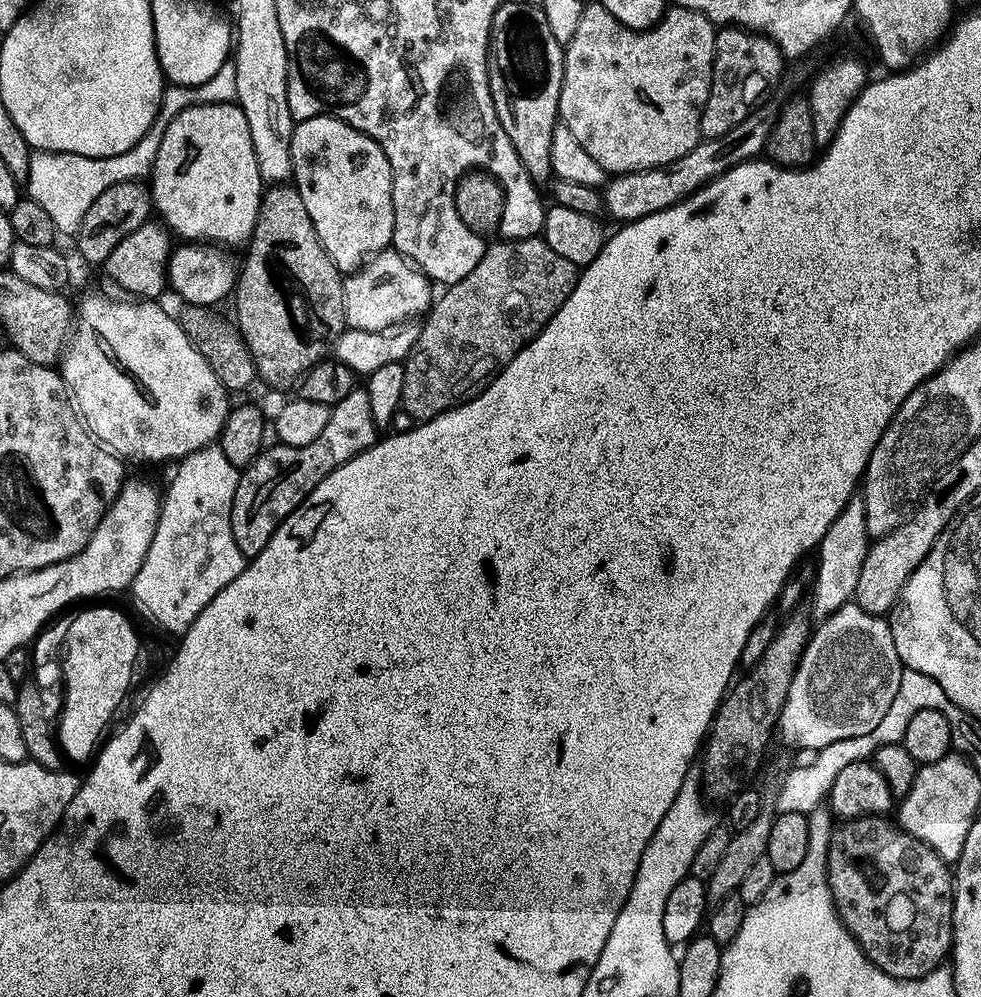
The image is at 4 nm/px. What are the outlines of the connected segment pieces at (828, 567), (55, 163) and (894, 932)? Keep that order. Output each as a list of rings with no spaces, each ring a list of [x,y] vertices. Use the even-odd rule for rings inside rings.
[[[860,498],[849,500],[848,505],[834,518],[830,530],[821,538],[816,556],[816,581],[812,584],[812,608],[810,612],[817,621],[834,614],[839,607],[853,599],[858,578],[861,577],[862,562],[870,547],[866,530],[866,510]]]
[[[168,86],[160,97],[160,110],[156,113],[156,121],[148,128],[148,133],[137,144],[130,146],[122,154],[113,156],[83,156],[73,152],[33,151],[30,158],[30,170],[26,181],[27,199],[38,202],[46,214],[50,214],[50,222],[54,222],[57,233],[75,234],[80,231],[82,218],[86,218],[86,210],[110,186],[123,180],[140,180],[152,171],[152,163],[158,154],[158,146],[162,146],[162,134],[166,134],[166,126],[170,126],[173,118],[194,103],[194,92],[191,88]]]
[[[884,814],[857,816],[835,829],[828,847],[828,888],[846,930],[874,966],[895,980],[921,980],[949,959],[952,950],[954,872],[926,842],[904,831]]]

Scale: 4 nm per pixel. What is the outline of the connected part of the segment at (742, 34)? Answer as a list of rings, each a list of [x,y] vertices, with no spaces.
[[[724,26],[716,33],[712,81],[706,106],[700,109],[700,135],[716,140],[738,126],[757,107],[756,99],[772,88],[784,72],[786,57],[770,37],[739,26]]]

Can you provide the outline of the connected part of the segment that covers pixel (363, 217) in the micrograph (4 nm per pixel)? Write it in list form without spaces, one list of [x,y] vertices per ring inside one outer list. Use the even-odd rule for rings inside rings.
[[[315,116],[301,120],[293,127],[290,154],[291,179],[298,194],[302,194],[306,214],[310,214],[310,222],[314,222],[314,230],[326,254],[330,254],[341,274],[351,274],[363,268],[372,257],[391,245],[394,234],[392,167],[376,140],[371,140],[365,132],[360,132],[337,116]]]

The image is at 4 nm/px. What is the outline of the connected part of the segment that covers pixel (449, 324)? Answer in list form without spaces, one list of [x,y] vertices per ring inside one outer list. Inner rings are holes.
[[[539,235],[528,236],[524,240],[500,238],[489,243],[478,266],[474,266],[466,278],[447,285],[423,317],[418,338],[402,362],[406,374],[402,386],[403,411],[416,422],[432,420],[486,391],[491,380],[547,326],[550,318],[563,306],[574,290],[577,275],[578,265],[550,250]]]

